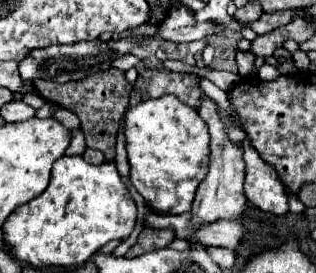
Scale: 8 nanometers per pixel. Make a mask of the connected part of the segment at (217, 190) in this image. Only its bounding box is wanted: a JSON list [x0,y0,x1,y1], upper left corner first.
[193,97,247,225]

